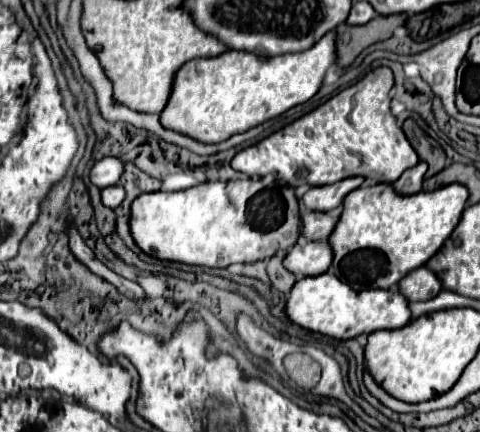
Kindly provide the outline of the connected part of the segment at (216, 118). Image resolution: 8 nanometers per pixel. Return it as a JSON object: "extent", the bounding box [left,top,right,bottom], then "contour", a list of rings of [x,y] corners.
{"extent":[159,33,335,143],"contour":[[[327,33],[311,49],[299,53],[257,57],[243,51],[225,51],[209,59],[191,59],[189,63],[177,69],[177,75],[173,77],[173,95],[169,97],[169,103],[165,103],[165,111],[159,113],[159,119],[161,123],[165,123],[165,127],[173,131],[183,131],[183,135],[189,135],[191,139],[197,139],[201,143],[217,143],[221,139],[229,139],[229,135],[249,131],[285,113],[287,109],[311,99],[319,91],[325,71],[335,63],[333,55],[335,55],[335,33]]]}

